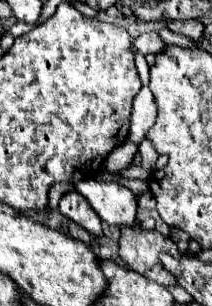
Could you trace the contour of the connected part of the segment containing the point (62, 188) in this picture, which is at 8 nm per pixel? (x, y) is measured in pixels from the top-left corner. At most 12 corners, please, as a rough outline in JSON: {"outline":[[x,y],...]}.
{"outline":[[61,182],[48,193],[48,208],[57,209],[62,196],[75,190],[74,184]]}

